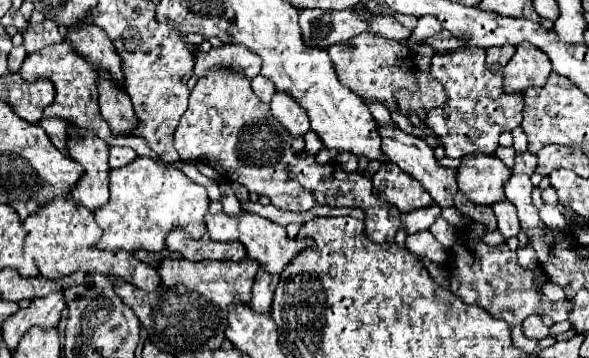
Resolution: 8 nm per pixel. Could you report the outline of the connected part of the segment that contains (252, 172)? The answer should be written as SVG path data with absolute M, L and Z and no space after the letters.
M213 70L213 74L207 74L205 78L199 78L191 96L189 96L189 108L181 116L181 122L175 130L175 150L179 152L181 160L197 160L207 166L211 166L217 174L227 178L229 182L239 182L249 192L257 192L259 196L269 196L271 204L281 210L293 210L293 212L307 212L317 204L327 206L357 206L363 210L365 218L365 234L367 240L375 244L393 242L397 230L399 230L399 210L395 206L389 206L387 202L381 202L377 194L373 194L371 180L353 172L341 170L337 164L315 164L315 156L305 152L303 138L289 138L281 126L277 126L277 120L269 114L269 106L265 106L251 90L251 82L241 74L229 74L229 70Z

